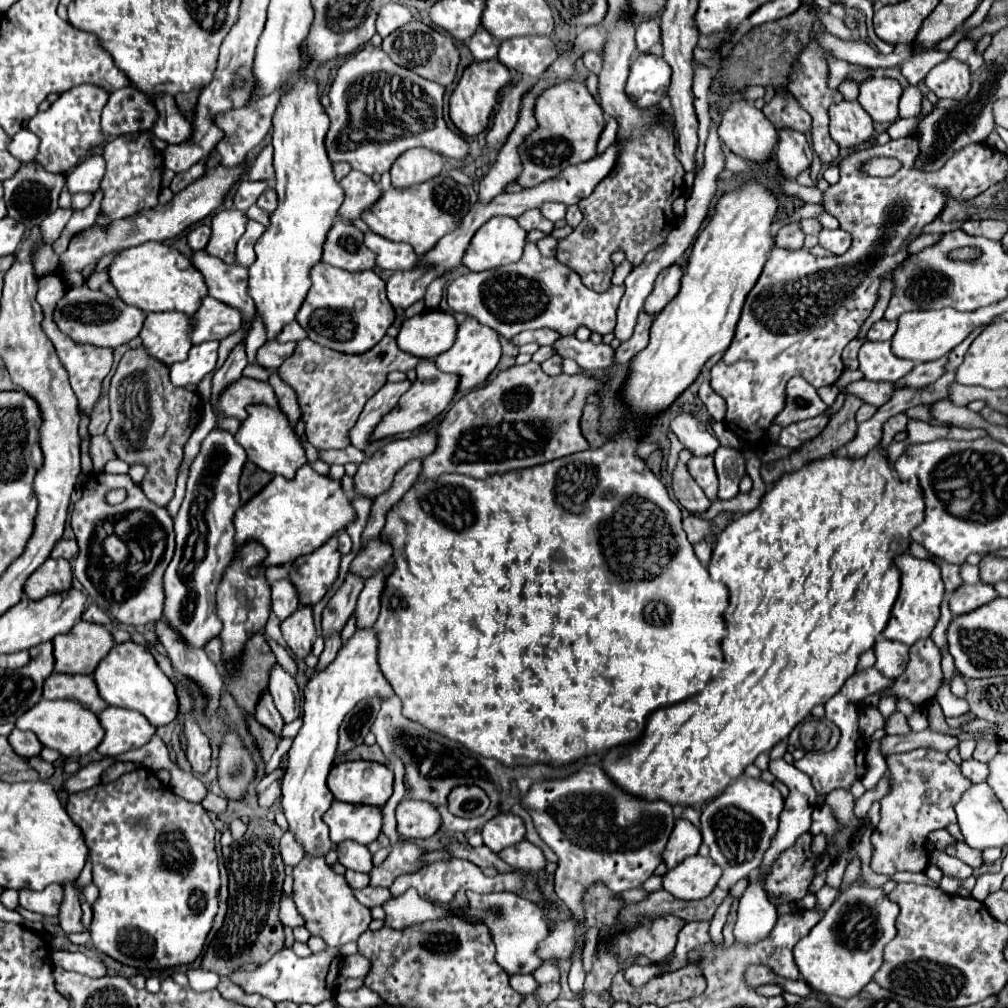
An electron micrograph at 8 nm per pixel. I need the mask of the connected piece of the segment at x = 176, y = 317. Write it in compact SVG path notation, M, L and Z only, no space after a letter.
M150 312L140 330L148 352L164 364L174 364L188 358L192 342L188 342L188 330L192 330L192 316L180 312Z

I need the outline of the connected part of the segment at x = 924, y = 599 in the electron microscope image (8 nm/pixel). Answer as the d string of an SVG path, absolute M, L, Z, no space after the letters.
M908 552L898 554L894 558L896 566L900 568L902 580L900 580L900 594L892 608L892 616L888 626L884 628L884 636L888 640L898 640L908 646L912 646L920 638L928 638L930 632L936 626L936 620L940 616L940 602L944 600L944 582L940 578L940 568L930 560L920 560Z

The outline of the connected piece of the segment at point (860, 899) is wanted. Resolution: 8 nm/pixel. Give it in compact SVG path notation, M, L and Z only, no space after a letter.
M858 876L826 910L822 920L794 948L794 962L804 982L822 994L840 998L856 996L882 966L884 946L896 936L896 916L900 908L884 894L882 886L862 886Z

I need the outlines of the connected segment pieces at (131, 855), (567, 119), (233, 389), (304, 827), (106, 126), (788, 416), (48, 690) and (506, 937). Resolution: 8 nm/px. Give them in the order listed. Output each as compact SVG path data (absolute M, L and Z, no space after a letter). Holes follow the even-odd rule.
M136 768L132 772L126 772L124 776L120 776L116 782L110 784L96 784L88 790L80 790L70 794L68 798L68 814L70 818L84 830L86 834L86 846L90 850L92 856L92 876L94 876L94 884L100 890L98 900L92 904L92 942L100 952L106 952L110 958L128 964L128 966L136 966L136 968L166 968L166 966L178 966L178 964L190 964L194 962L202 948L204 948L204 940L212 928L212 920L216 916L218 910L218 890L220 890L220 872L218 872L218 864L216 864L216 846L214 846L214 824L208 816L208 812L194 802L184 800L182 796L176 796L174 792L170 792L168 786L164 786L152 770L148 768Z
M560 82L544 90L536 102L536 120L538 130L534 130L526 142L520 144L520 156L524 170L518 178L518 184L524 188L536 186L552 176L558 176L566 166L586 162L596 156L596 144L604 130L604 114L596 98L588 92L582 82Z
M238 378L220 394L216 402L216 410L226 418L246 418L246 406L250 404L268 404L278 408L276 394L268 382L254 380L254 378Z
M372 628L358 630L340 648L336 660L326 670L314 674L304 688L304 724L288 752L288 770L282 782L282 806L290 824L290 832L296 834L296 840L308 854L324 856L334 846L328 838L328 826L322 816L334 800L332 792L326 786L326 776L336 758L338 728L344 716L356 706L356 702L372 698L376 694L384 700L392 694L392 688L380 672L378 640Z
M126 86L124 90L116 90L110 94L104 110L102 110L102 130L108 138L152 130L156 120L156 108L146 96L136 90L136 86Z
M794 376L794 378L790 378L790 382L786 386L786 406L774 418L774 424L784 428L784 426L790 426L800 420L820 416L820 414L824 414L826 408L828 406L820 400L820 396L816 394L816 388L810 386L804 378Z
M50 674L44 682L44 698L70 698L84 704L94 714L100 714L104 708L108 708L108 704L98 694L94 678L84 674Z
M468 892L468 900L470 900L470 906L464 912L472 918L484 918L492 932L492 938L496 944L496 962L510 976L512 974L532 974L542 964L540 958L536 956L536 948L548 936L548 924L544 920L540 908L534 902L524 900L514 892L492 892L492 894ZM490 908L498 908L500 918L494 916L492 912L488 912Z

